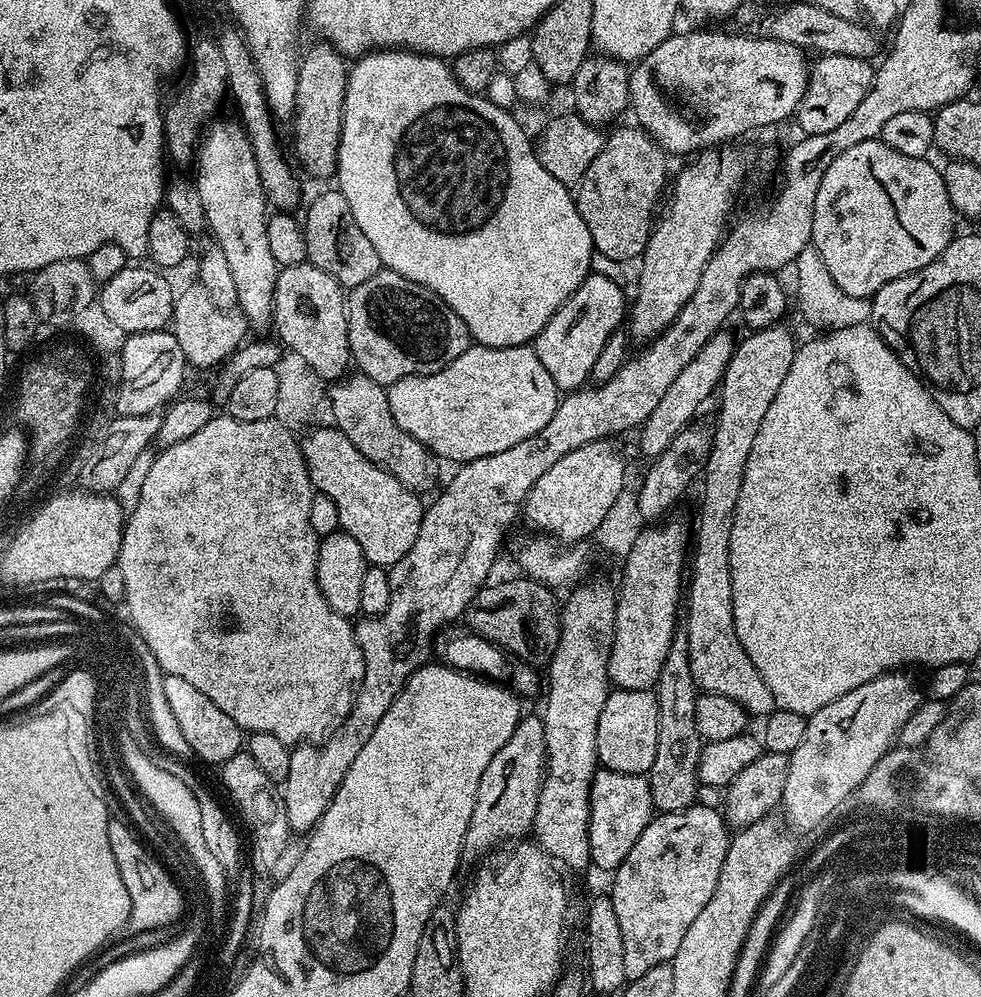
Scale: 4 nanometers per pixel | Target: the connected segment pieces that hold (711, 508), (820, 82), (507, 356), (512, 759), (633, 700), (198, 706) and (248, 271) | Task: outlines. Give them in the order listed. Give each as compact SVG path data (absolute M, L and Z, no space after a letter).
M784 326L775 328L758 328L747 333L748 337L737 343L734 354L730 358L730 362L724 371L724 378L720 381L718 389L718 397L720 396L720 414L714 423L714 431L712 433L712 445L710 446L710 454L707 462L704 463L702 473L702 481L704 480L704 489L700 492L700 513L696 516L696 524L694 520L694 547L690 552L690 581L686 590L686 620L688 616L688 625L686 631L688 633L688 645L690 646L690 674L694 674L694 682L700 692L713 692L714 694L722 694L726 698L730 698L734 702L738 702L738 706L742 706L748 711L749 717L767 718L777 711L776 699L774 694L770 694L770 686L766 686L766 682L762 678L762 674L758 674L758 666L754 666L754 662L750 662L750 654L746 654L746 650L742 650L742 642L738 642L738 634L734 630L734 590L732 589L732 579L730 578L730 534L734 530L734 510L738 506L738 494L742 494L742 478L746 474L746 458L750 458L750 450L754 446L754 438L758 435L758 429L762 427L762 418L766 418L766 410L770 410L770 402L774 402L774 394L778 394L778 389L782 386L782 381L786 378L787 372L790 371L790 362L794 362L794 354L798 347L798 340L795 340L790 333L784 329Z
M821 55L817 60L820 61L811 65L806 94L794 113L794 121L801 128L799 131L806 136L827 134L843 120L850 118L853 110L858 110L858 102L866 98L874 75L873 65L867 60L826 55Z
M484 344L470 346L461 356L454 358L454 362L450 362L450 366L446 366L434 374L407 376L398 382L387 385L387 390L390 398L390 414L394 414L394 422L398 422L398 426L402 426L402 430L406 430L406 434L410 434L418 442L422 442L422 446L426 446L432 451L433 456L441 461L456 460L455 462L486 458L486 454L498 454L502 450L510 450L510 446L518 446L518 442L523 442L525 438L530 438L530 434L538 434L538 430L542 430L542 426L546 426L546 422L550 422L550 418L554 418L554 410L562 399L562 393L556 387L554 378L550 378L546 366L542 366L542 362L538 362L538 354L535 347L522 344L510 346L509 348L487 348Z
M521 715L518 726L514 726L514 734L510 734L510 742L506 742L506 746L502 746L502 750L490 758L490 766L486 766L482 773L482 782L478 782L478 798L474 802L474 814L470 814L470 826L464 839L465 861L479 861L501 842L509 838L524 838L531 833L547 766L543 719L539 715Z
M652 690L609 691L606 706L598 714L598 738L596 739L596 759L600 768L609 768L618 774L643 776L654 766L654 754L658 750L658 702Z
M165 675L162 690L166 693L166 703L170 705L170 711L174 713L186 742L190 742L190 750L195 759L219 766L242 751L246 736L238 722L234 722L234 718L230 718L230 714L225 714L219 706L214 706L214 702L210 702L210 698L202 694L202 690L190 686L186 678L170 675Z
M216 118L207 125L198 151L194 157L194 183L198 190L198 198L202 198L202 210L205 214L207 231L212 231L211 239L222 246L222 254L226 254L226 262L230 265L230 275L234 278L234 286L238 289L238 308L249 325L269 323L272 320L274 306L274 290L276 289L276 273L278 265L270 255L270 245L266 238L266 222L270 215L270 205L264 198L262 180L258 178L258 164L254 162L252 143L243 124L232 120Z

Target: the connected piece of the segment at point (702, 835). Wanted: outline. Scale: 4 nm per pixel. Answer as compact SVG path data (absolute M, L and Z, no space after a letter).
M698 803L690 805L681 812L661 812L653 815L652 820L646 826L646 830L642 830L638 842L634 842L633 848L630 849L630 854L626 854L626 858L616 868L614 875L611 877L611 880L613 880L610 895L614 902L614 914L618 914L618 926L622 929L626 981L642 978L642 974L646 974L646 970L654 970L654 966L667 964L672 961L674 954L678 954L678 946L682 942L682 937L686 935L686 930L690 930L690 922L694 922L694 918L698 918L702 906L706 906L706 902L710 902L710 894L714 894L714 886L718 886L718 874L722 874L722 862L726 862L726 850L728 849L729 839L730 828L725 821L725 817L717 809L707 809L706 806Z

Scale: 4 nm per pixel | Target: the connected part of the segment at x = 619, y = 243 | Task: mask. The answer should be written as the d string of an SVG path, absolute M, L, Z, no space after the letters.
M617 127L617 132L605 139L598 158L590 162L590 170L574 188L576 209L590 230L593 249L608 260L635 261L643 256L658 212L656 203L663 192L665 195L670 180L664 149L643 128L631 127Z

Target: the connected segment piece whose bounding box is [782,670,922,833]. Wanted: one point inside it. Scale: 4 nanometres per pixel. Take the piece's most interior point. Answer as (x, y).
(844, 741)

